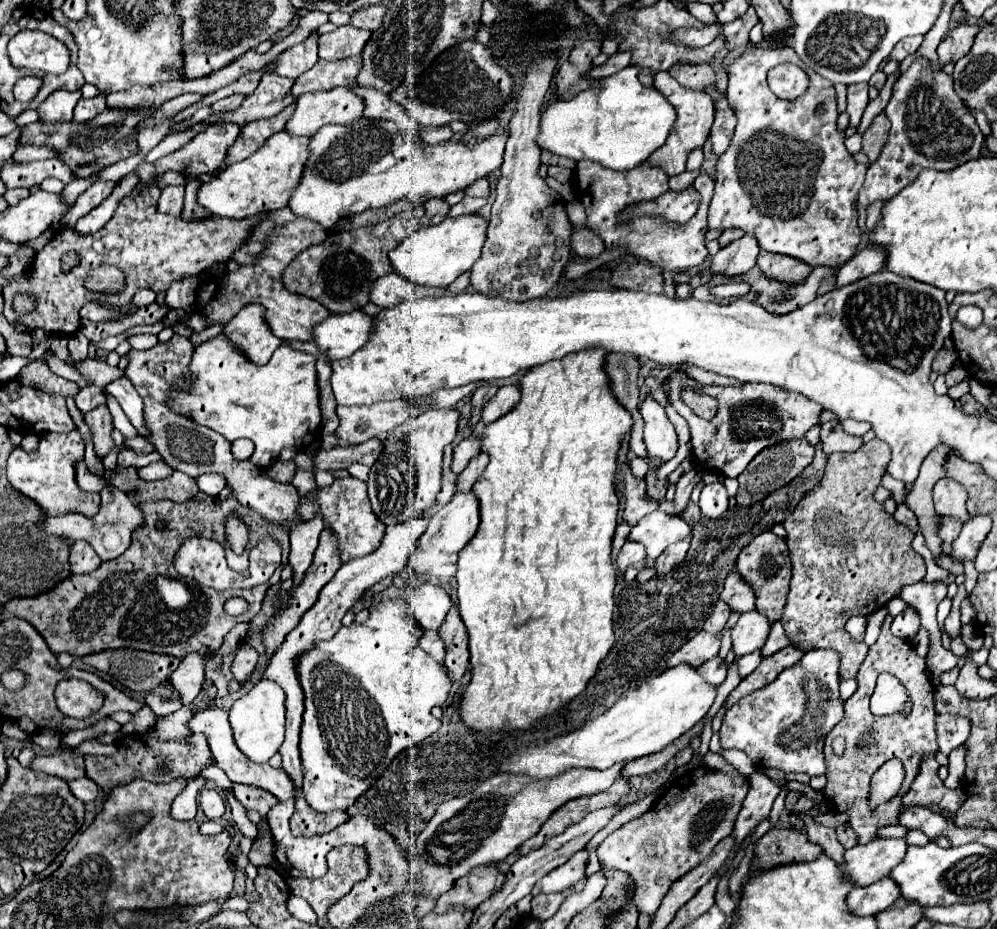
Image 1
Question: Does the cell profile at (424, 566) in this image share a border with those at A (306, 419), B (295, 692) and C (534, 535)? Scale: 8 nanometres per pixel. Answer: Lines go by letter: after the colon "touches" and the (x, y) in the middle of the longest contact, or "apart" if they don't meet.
A: apart
B: touches (419, 537)
C: touches (472, 536)

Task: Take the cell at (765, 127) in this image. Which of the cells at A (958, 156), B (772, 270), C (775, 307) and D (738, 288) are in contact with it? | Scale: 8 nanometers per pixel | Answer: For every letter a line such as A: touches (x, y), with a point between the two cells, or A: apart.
A: touches (863, 182)
B: touches (788, 255)
C: touches (824, 265)
D: apart

